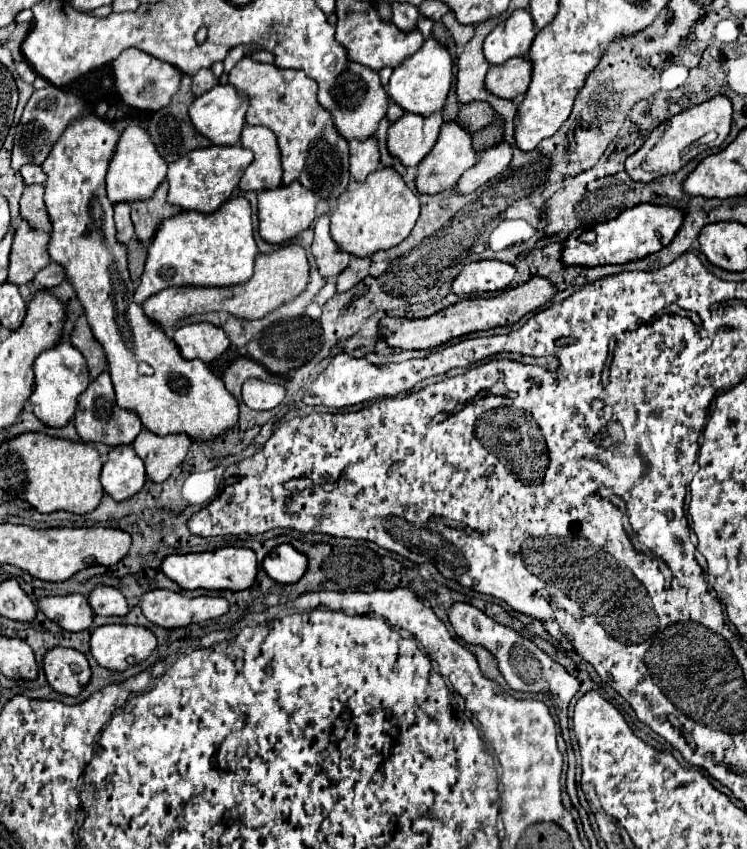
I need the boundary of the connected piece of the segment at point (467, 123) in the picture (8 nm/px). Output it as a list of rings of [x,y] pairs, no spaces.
[[[472,101],[460,107],[458,111],[458,123],[466,127],[470,133],[480,131],[482,127],[490,125],[494,121],[494,109],[484,101]]]

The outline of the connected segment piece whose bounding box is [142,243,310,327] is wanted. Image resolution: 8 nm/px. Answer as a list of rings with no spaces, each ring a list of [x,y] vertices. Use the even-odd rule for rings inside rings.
[[[284,245],[272,253],[258,253],[254,275],[246,283],[230,285],[230,287],[168,287],[152,297],[148,297],[142,307],[144,313],[154,319],[160,327],[172,327],[178,319],[194,315],[194,313],[208,313],[208,311],[226,311],[234,317],[242,319],[260,319],[268,315],[272,309],[280,307],[282,303],[298,297],[308,283],[308,259],[306,251],[296,245]]]

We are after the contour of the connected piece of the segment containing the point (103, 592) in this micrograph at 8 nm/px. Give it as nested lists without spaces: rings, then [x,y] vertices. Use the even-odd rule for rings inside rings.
[[[96,585],[88,593],[88,603],[94,611],[94,615],[126,615],[128,603],[124,595],[108,585]]]

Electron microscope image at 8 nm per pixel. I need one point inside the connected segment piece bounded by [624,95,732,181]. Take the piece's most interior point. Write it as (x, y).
(673, 143)

